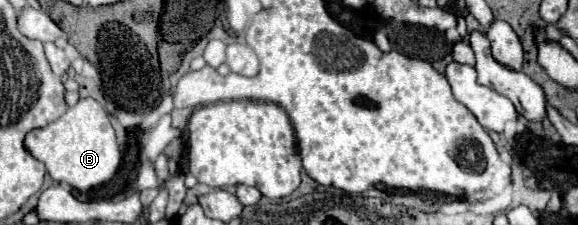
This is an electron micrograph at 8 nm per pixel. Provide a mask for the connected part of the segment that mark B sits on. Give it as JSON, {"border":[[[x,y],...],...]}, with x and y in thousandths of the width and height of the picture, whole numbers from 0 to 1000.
{"border":[[[157,431],[137,440],[137,458],[99,538],[50,582],[43,609],[43,662],[78,733],[92,804],[116,813],[137,849],[154,849],[185,813],[209,724],[209,662],[199,627],[199,582],[185,529],[185,502]]]}

